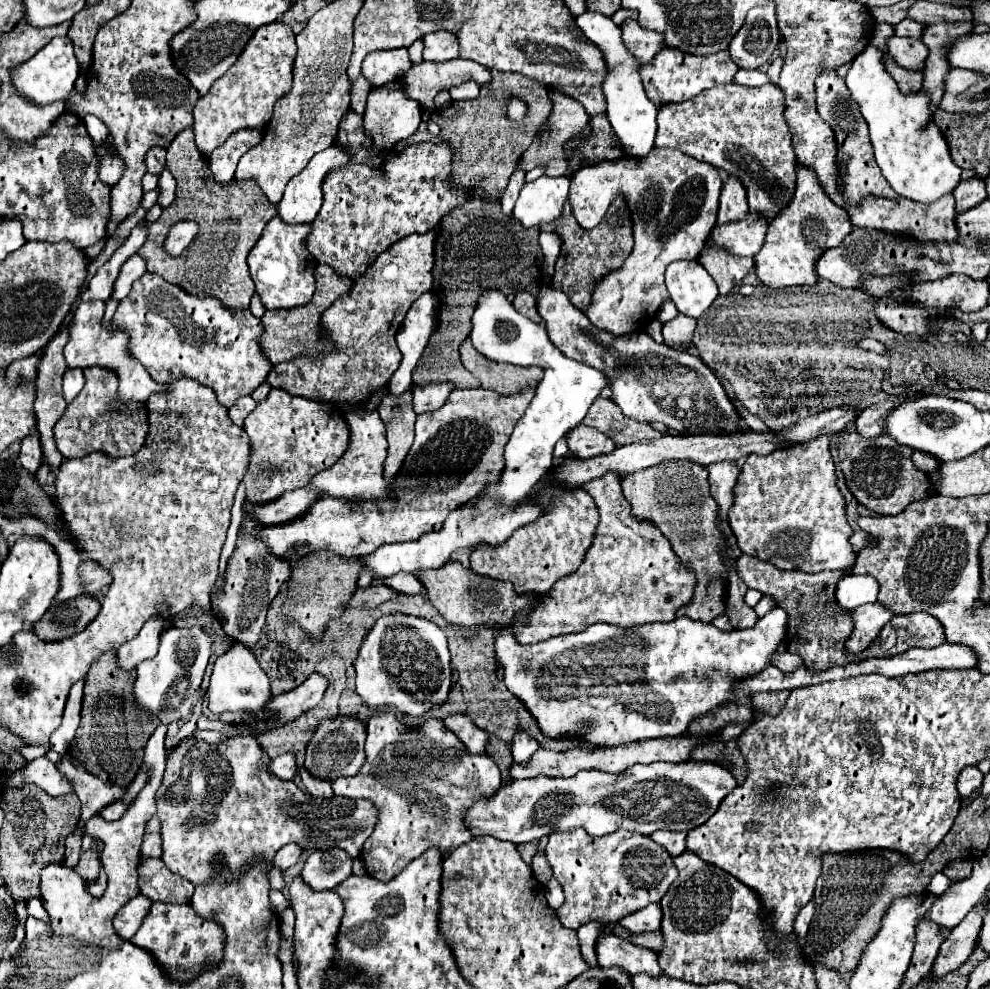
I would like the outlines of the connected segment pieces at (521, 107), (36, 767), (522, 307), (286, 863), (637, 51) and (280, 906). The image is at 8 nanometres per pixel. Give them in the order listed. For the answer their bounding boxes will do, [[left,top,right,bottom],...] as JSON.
[[509,98,527,120],[11,756,73,796],[513,292,541,322],[273,844,303,870],[621,20,663,64],[271,890,289,914]]

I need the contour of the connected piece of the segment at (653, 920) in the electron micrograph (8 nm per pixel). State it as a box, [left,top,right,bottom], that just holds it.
[615,906,661,932]

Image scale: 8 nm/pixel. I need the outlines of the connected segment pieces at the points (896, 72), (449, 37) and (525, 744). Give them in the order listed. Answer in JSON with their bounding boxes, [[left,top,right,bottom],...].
[[883,54,923,94],[423,30,459,62],[511,730,539,764]]

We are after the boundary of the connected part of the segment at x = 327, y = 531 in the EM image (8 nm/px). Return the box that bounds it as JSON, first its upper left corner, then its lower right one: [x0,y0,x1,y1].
[255,384,537,562]

